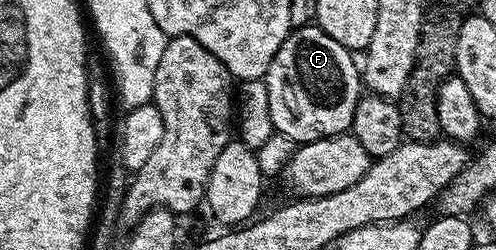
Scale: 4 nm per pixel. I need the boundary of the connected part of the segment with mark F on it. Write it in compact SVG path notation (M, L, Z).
M316 23L292 29L263 78L274 129L298 145L348 133L353 127L355 106L363 95L363 76L358 61L356 64L353 60L354 53L339 46Z

